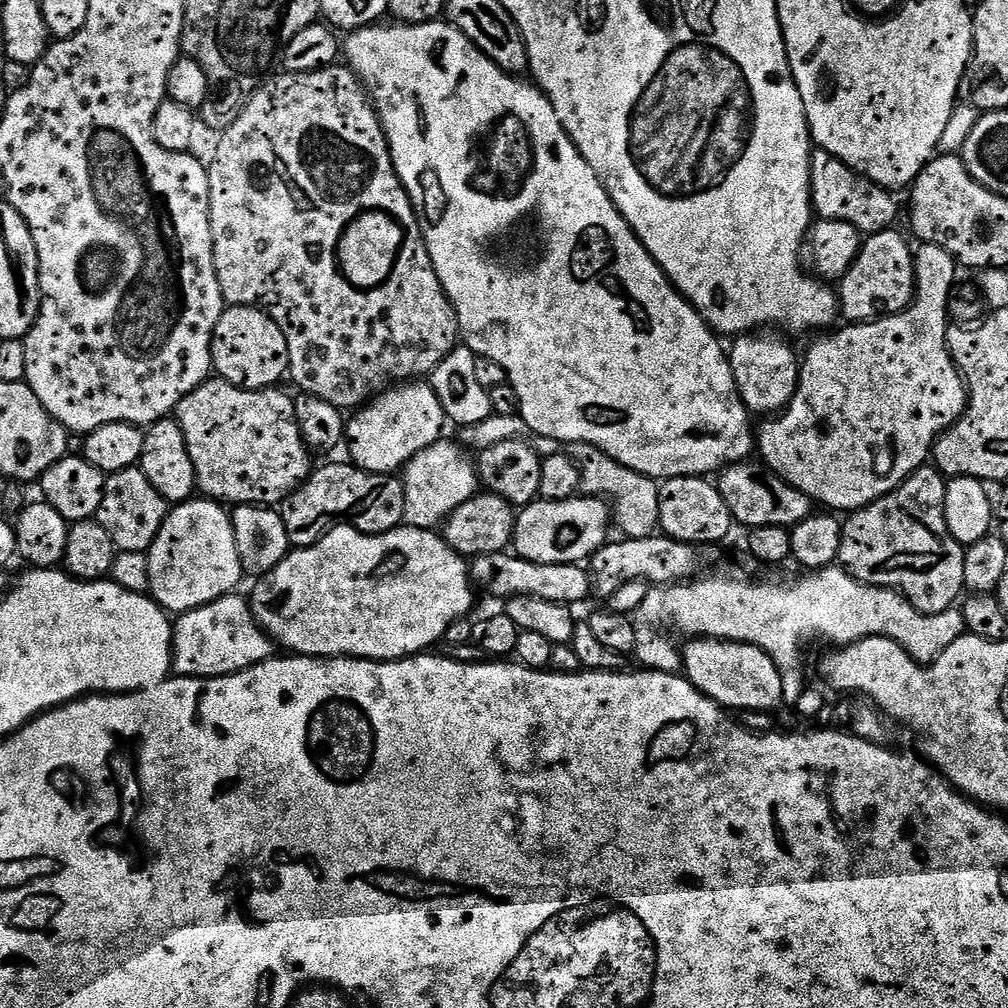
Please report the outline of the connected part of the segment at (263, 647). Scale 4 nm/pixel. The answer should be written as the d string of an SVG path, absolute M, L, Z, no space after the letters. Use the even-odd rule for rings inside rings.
M240 594L223 596L193 612L183 613L172 629L172 666L180 678L211 678L231 676L259 664L270 645L267 635L259 627L254 608Z

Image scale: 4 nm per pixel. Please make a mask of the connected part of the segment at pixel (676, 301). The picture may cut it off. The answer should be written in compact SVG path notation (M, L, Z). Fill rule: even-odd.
M396 22L393 28L380 28L384 26L373 26L370 28L359 28L351 33L346 40L346 60L353 72L360 77L363 87L370 93L374 101L374 107L379 115L380 123L384 126L384 136L388 139L388 149L392 151L392 161L396 167L398 178L402 186L408 192L412 199L412 207L416 209L417 217L420 219L420 233L424 235L424 244L428 248L428 253L432 259L434 270L440 279L440 285L444 288L444 293L448 295L448 301L452 303L452 308L456 312L456 321L460 323L460 336L463 343L477 357L493 360L502 371L508 375L508 380L512 383L512 388L516 391L516 400L520 403L518 415L524 421L525 429L530 433L537 432L540 436L545 436L548 440L561 440L564 444L589 444L589 449L597 452L603 452L611 460L616 460L622 466L634 470L638 474L647 476L649 480L657 482L666 479L672 480L675 476L700 476L703 472L715 473L721 466L727 465L730 458L748 458L751 452L754 452L754 428L750 421L750 413L746 405L743 404L739 396L739 390L736 388L735 375L732 373L731 362L726 355L725 349L722 350L716 345L718 339L717 333L709 328L708 323L696 313L696 309L673 288L672 283L668 281L667 276L661 268L656 265L656 260L642 246L640 240L632 232L632 227L624 221L622 214L614 206L612 199L608 197L608 191L604 188L604 183L596 177L594 170L582 158L582 154L574 146L574 142L566 134L554 106L548 101L547 96L536 87L535 83L527 82L523 84L520 80L515 80L512 76L504 73L505 69L497 64L495 59L484 55L479 48L475 48L466 37L462 35L460 29L451 23L433 22L429 24L407 24Z

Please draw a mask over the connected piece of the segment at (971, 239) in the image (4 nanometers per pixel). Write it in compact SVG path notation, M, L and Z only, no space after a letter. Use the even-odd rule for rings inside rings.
M941 155L916 177L910 188L912 232L920 242L937 244L949 252L963 267L965 264L972 270L992 268L992 232L984 232L984 224L992 224L992 198L996 192L984 188L958 160L955 155Z

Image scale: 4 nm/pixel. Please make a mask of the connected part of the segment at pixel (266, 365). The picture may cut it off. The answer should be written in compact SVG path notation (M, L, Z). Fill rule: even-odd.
M225 307L212 335L212 366L219 379L238 388L259 390L279 385L279 380L288 376L286 334L259 308Z

